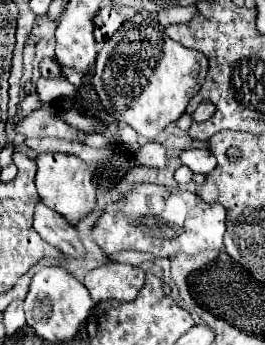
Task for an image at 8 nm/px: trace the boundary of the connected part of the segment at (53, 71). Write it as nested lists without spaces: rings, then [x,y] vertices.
[[[45,57],[45,59],[39,63],[39,69],[41,69],[41,75],[43,75],[43,77],[47,77],[47,79],[63,79],[61,65],[57,65],[57,63],[55,63],[55,59]]]

